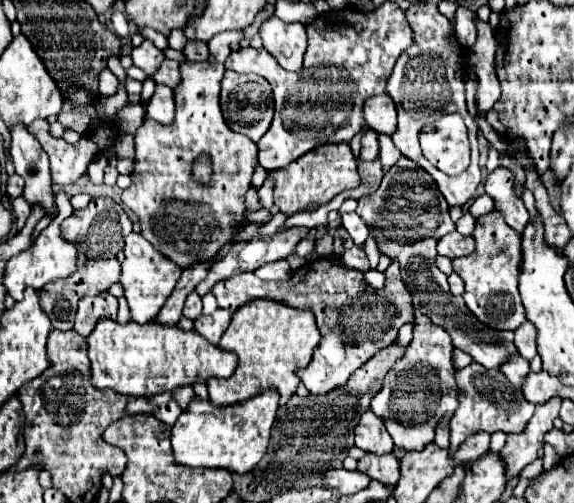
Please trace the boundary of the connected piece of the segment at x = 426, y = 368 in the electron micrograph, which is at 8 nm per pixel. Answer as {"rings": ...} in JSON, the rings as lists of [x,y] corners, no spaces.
{"rings":[[[416,312],[414,338],[406,348],[406,354],[386,374],[380,394],[372,400],[372,412],[384,420],[396,448],[424,450],[426,444],[434,442],[434,428],[438,420],[446,412],[456,410],[458,392],[454,382],[456,370],[452,366],[452,350],[454,346],[446,330],[432,326],[422,312]]]}

